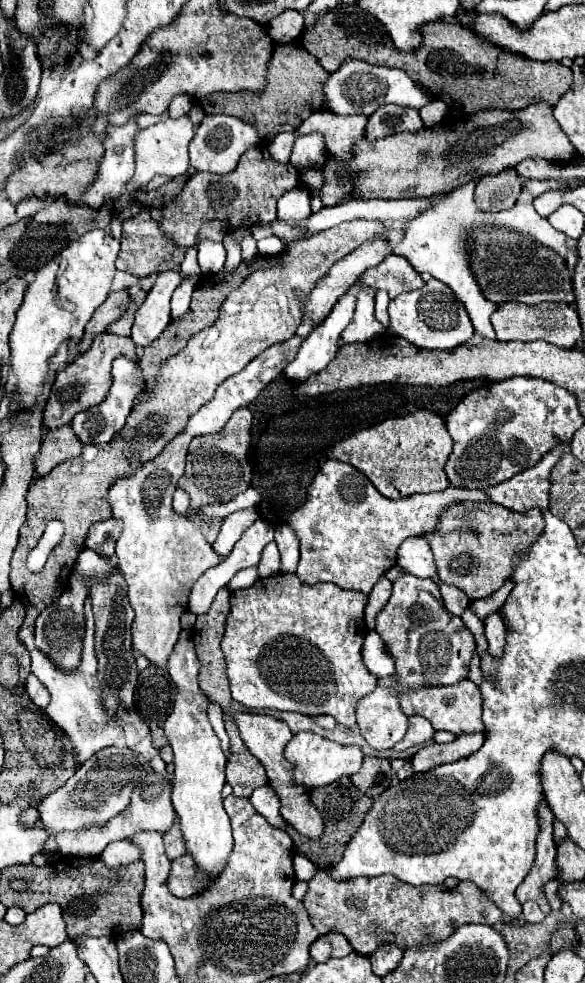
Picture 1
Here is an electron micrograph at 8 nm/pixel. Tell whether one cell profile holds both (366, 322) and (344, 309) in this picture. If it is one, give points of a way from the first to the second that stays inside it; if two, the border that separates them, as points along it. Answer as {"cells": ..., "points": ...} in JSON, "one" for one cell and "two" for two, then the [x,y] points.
{"cells":"two","points":[[342,343],[342,333],[352,322],[356,310],[357,299],[350,290]]}

